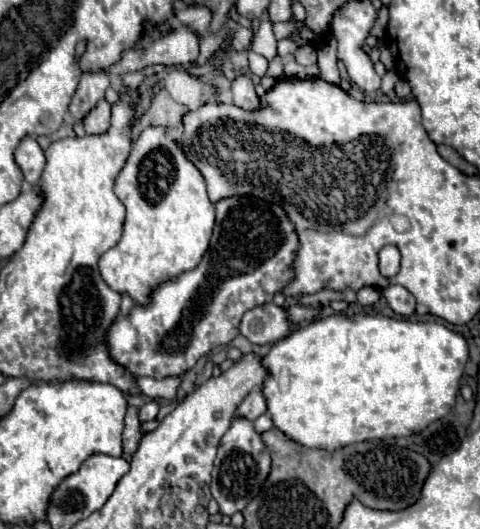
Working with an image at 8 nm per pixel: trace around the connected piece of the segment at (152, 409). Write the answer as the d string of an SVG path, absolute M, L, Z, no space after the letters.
M150 400L140 408L138 418L140 418L140 422L148 422L148 420L154 420L156 414L158 414L158 404L154 400Z

